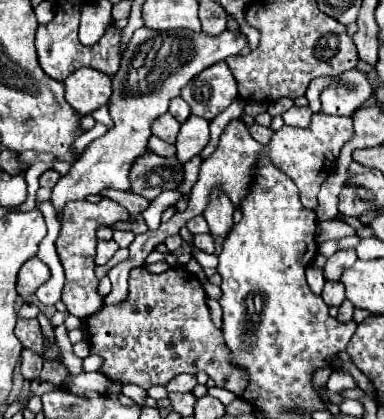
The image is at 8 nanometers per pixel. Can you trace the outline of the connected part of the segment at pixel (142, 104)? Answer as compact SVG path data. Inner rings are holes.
M149 28L135 30L125 56L121 58L121 68L113 76L113 96L109 102L109 112L111 112L115 126L99 140L93 140L87 146L87 150L81 154L81 158L77 158L77 162L71 166L71 170L65 176L61 176L61 180L53 188L53 196L51 196L51 202L55 204L57 212L61 214L65 202L85 200L89 194L99 194L105 188L131 192L129 190L129 168L135 162L135 158L139 158L139 154L145 154L145 150L147 150L147 142L151 138L151 122L167 112L169 102L175 96L179 96L181 88L193 76L197 76L199 72L203 72L205 68L213 66L219 60L225 60L229 56L239 54L245 46L247 46L247 38L243 34L233 32L233 30L225 30L219 36L209 36L205 32L193 34L191 30L169 30L169 32L159 32L159 30L149 30Z

